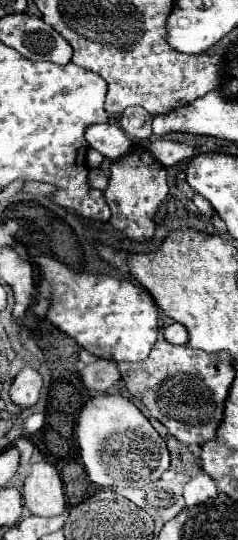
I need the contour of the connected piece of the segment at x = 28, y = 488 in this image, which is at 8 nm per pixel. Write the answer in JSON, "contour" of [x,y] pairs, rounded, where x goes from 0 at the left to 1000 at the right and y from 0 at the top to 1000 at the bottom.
{"contour":[[[160,856],[134,863],[126,881],[92,904],[109,941],[151,956],[244,956],[277,944],[269,896],[235,867],[202,856]]]}

